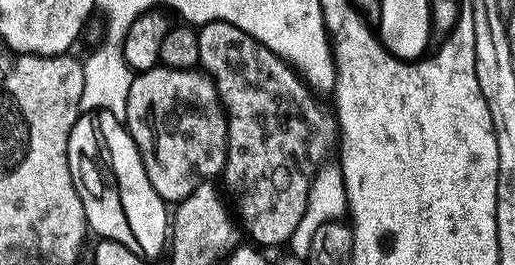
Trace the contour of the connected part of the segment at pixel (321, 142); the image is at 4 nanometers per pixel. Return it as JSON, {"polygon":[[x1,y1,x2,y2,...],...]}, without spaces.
{"polygon":[[213,21,198,29,198,42,200,43,200,59,198,65,204,70,207,77,214,82,218,97,222,101,222,110,226,112,226,168,224,170,224,178,226,177,225,192,230,192,229,200,234,200,233,208,236,210,237,220,240,222,241,228,251,237,253,244,258,247,262,245,282,245,285,246,290,240,290,236,296,231,296,227,300,223,300,219,304,215,304,207,308,203,308,191,312,187,314,177,317,176,318,170,327,164,326,156,330,152,335,152,336,146,340,141,338,132,338,122,333,112,325,113,322,105,317,101,315,94,309,85,302,80,301,76,292,68,289,61,282,60,273,53,268,47,259,45,257,41,252,39,252,35,248,35,244,31,240,31,240,27,232,27,232,23,224,23,223,21]]}

